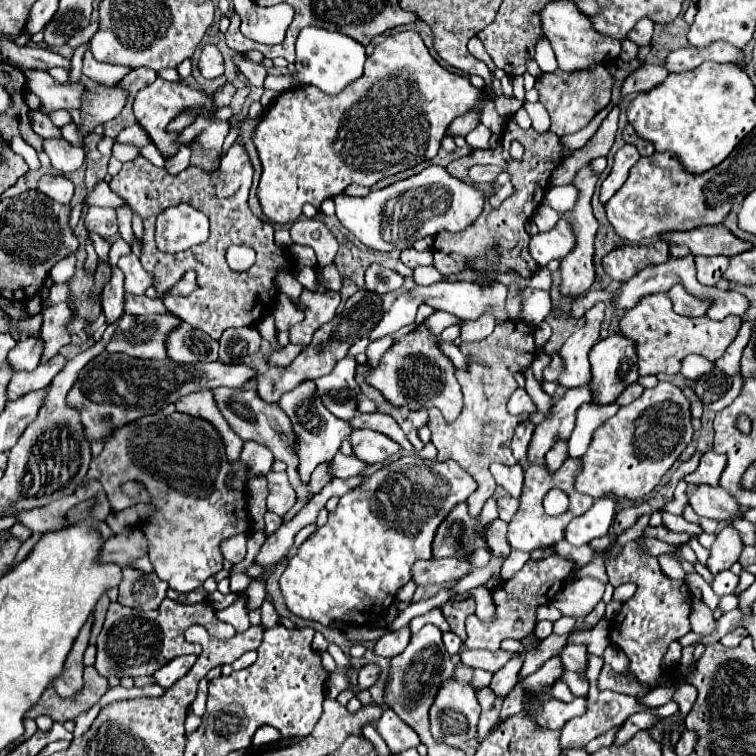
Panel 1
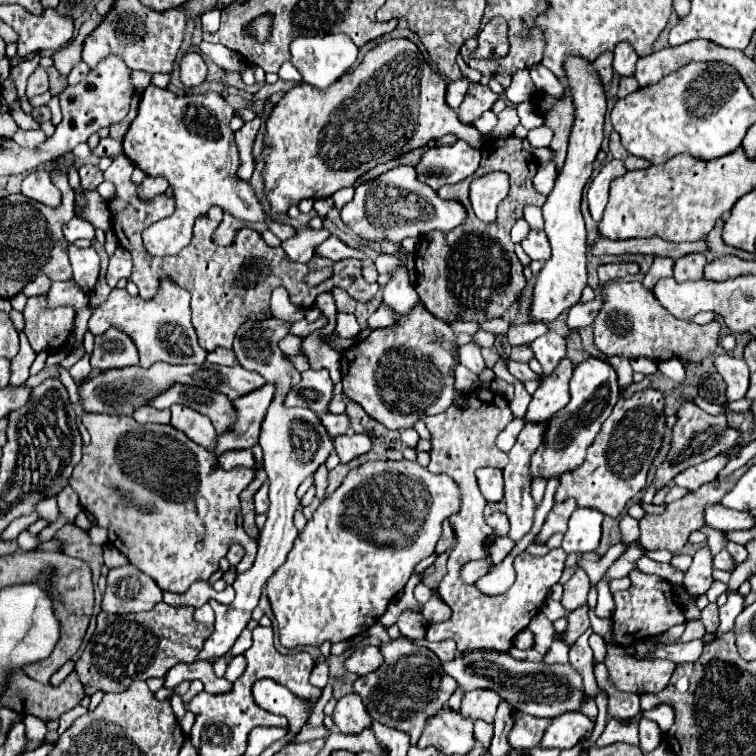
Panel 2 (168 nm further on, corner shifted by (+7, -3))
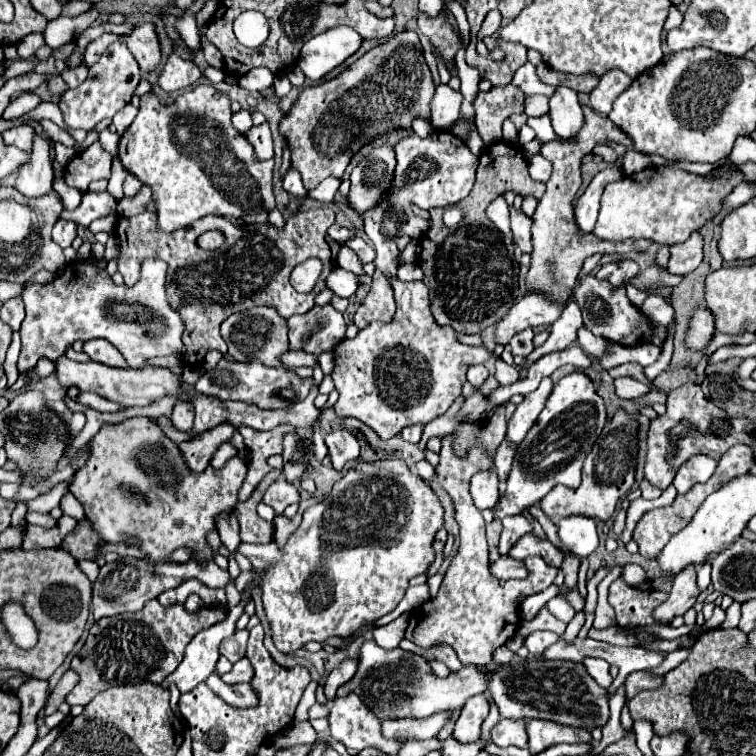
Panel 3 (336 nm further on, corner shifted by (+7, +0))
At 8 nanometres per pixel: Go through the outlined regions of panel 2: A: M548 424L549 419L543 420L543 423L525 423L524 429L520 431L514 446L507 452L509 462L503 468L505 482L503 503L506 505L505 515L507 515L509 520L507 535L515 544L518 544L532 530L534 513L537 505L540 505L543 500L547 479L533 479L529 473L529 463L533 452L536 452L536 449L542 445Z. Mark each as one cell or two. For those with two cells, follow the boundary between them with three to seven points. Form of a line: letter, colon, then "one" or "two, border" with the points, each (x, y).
A: two, border (533, 479), (530, 485), (530, 493), (536, 505)

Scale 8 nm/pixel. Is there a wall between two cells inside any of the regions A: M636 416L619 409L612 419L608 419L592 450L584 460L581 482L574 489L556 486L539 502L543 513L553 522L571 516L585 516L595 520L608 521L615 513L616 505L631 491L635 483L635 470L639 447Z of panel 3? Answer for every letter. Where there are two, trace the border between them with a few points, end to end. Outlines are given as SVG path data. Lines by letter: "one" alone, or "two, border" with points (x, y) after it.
A: one

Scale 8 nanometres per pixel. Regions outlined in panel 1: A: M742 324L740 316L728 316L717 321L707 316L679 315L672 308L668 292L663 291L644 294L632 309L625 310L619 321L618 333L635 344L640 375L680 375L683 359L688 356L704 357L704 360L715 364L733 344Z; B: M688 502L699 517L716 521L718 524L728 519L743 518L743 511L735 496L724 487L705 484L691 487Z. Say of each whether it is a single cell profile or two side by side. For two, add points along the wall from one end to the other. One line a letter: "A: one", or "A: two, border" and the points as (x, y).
A: one
B: one

